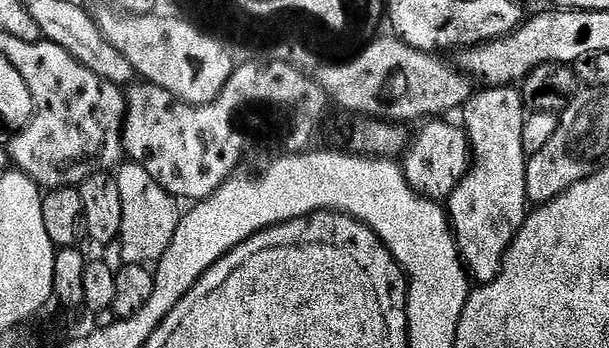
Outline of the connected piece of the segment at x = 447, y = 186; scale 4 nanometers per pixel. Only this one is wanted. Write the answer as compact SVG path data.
M432 119L420 127L416 134L414 132L411 134L402 154L402 168L413 191L434 201L443 202L468 173L470 164L468 135L459 124L451 125L448 119Z

